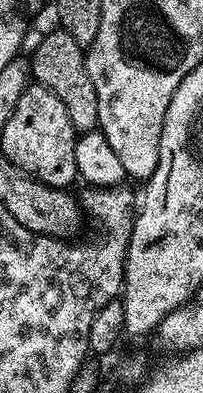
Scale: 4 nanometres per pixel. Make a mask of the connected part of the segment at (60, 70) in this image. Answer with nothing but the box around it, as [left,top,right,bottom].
[30,28,98,132]

